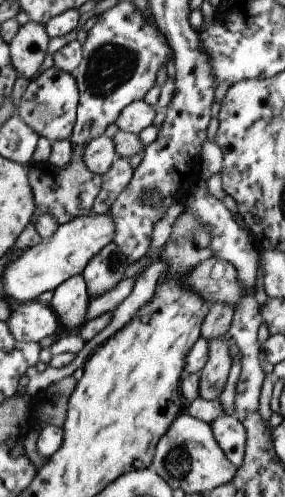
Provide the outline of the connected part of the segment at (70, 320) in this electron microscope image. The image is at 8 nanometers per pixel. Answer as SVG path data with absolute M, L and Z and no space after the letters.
M74 275L61 282L53 290L51 301L48 303L58 318L58 322L66 330L81 328L86 316L86 308L90 296L86 292L83 278Z

